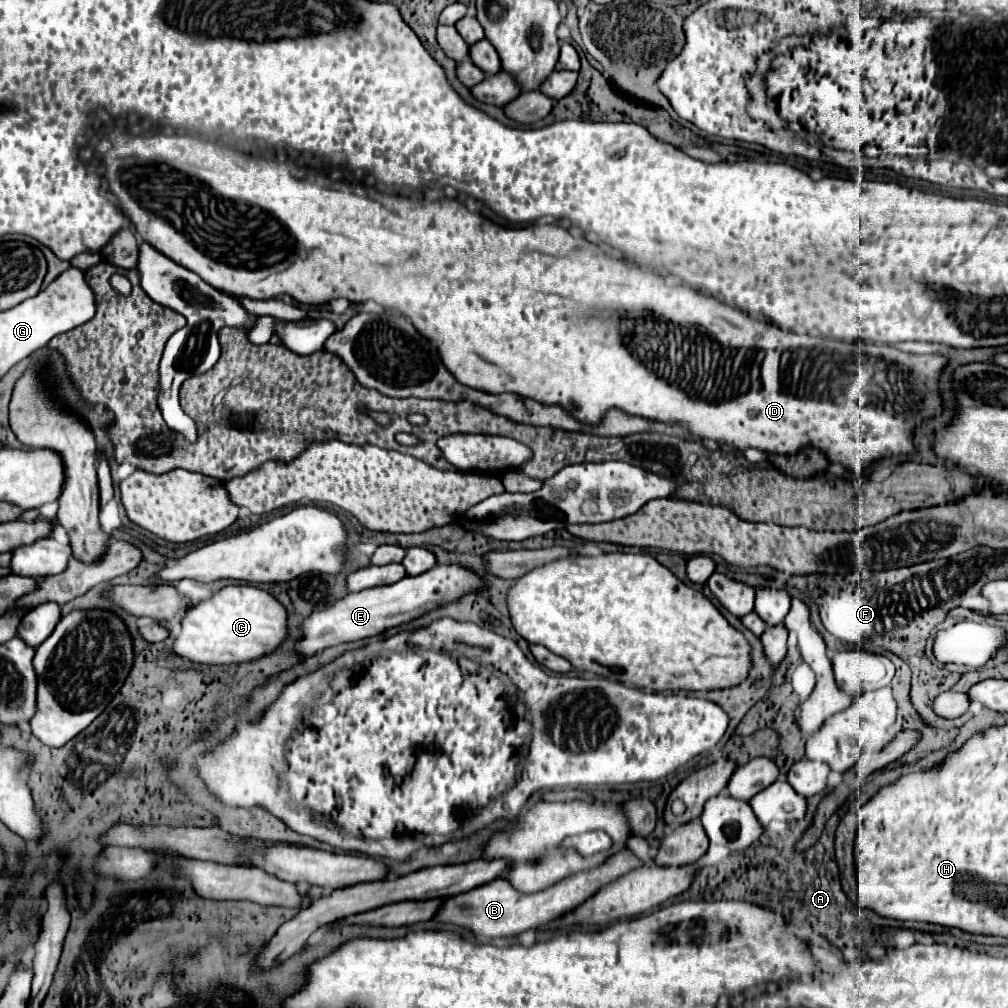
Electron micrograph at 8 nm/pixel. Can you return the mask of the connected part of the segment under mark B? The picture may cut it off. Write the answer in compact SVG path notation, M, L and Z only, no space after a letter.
M621 849L619 853L611 855L609 861L601 863L599 867L593 867L589 871L573 873L555 885L541 889L537 893L523 893L517 891L509 881L491 881L489 885L481 885L477 889L471 889L467 893L447 897L445 905L441 905L441 913L437 913L437 921L453 923L461 927L469 927L479 941L491 941L491 939L505 939L505 937L517 937L527 929L539 929L555 921L557 917L577 909L581 903L585 903L589 897L593 897L597 891L601 891L605 885L617 881L619 877L627 875L629 871L643 867L645 863L631 851Z

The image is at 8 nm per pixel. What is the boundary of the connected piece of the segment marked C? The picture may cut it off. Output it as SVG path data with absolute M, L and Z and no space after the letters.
M225 585L213 597L193 603L181 615L181 631L173 641L173 651L195 663L237 663L251 661L273 651L287 629L287 613L281 603L253 585Z

